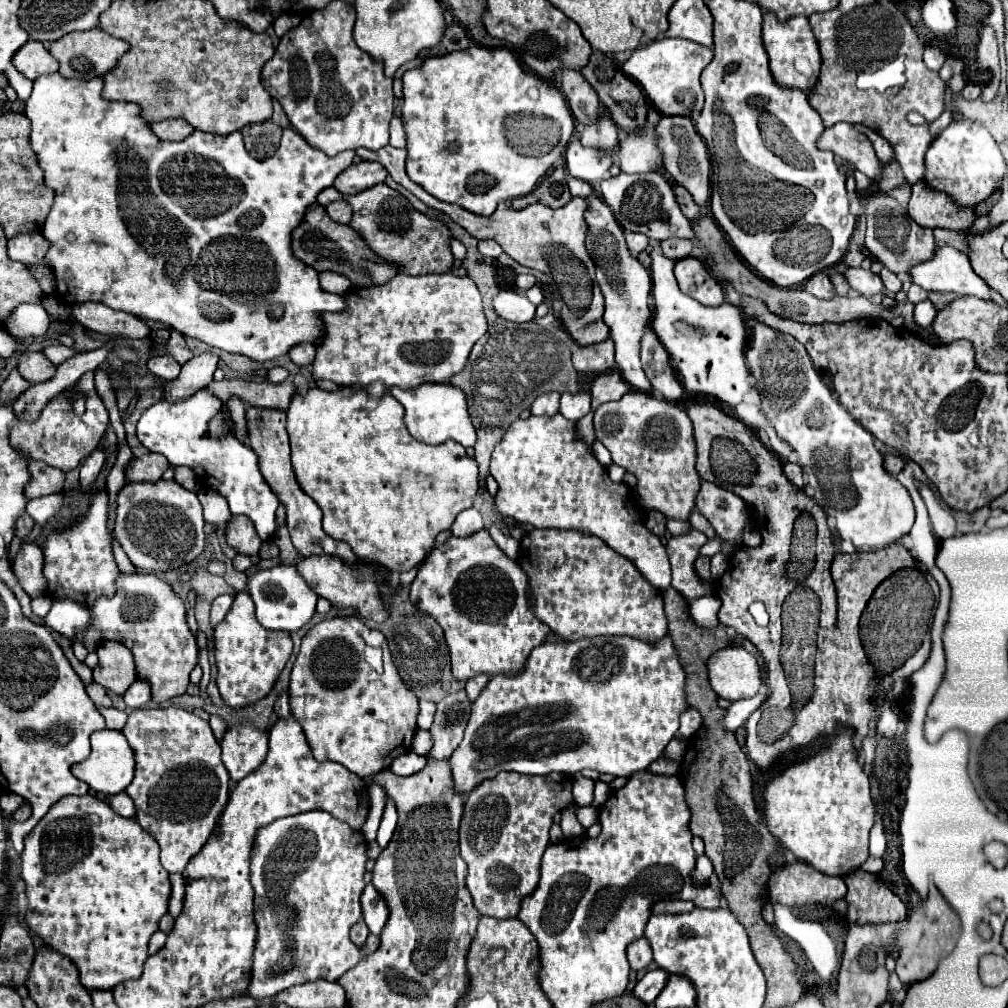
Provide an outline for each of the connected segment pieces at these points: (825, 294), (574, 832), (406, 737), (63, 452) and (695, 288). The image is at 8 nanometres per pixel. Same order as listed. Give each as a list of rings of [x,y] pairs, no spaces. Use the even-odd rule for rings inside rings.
[[[823,272],[813,274],[813,276],[805,282],[805,290],[809,290],[813,296],[823,298],[823,300],[831,300],[831,298],[835,298],[833,284],[831,284],[831,280],[829,280]]]
[[[571,806],[569,810],[563,812],[563,818],[561,818],[561,830],[565,834],[565,838],[573,838],[573,836],[581,836],[585,834],[585,828],[577,822],[575,818],[575,806]]]
[[[357,616],[321,620],[303,636],[291,672],[289,706],[319,762],[339,762],[359,778],[387,770],[397,756],[411,750],[417,704],[415,694],[405,688],[393,666],[385,636],[367,628]],[[367,646],[383,650],[381,674],[363,660]]]
[[[87,372],[81,376],[79,384],[75,386],[87,396],[87,410],[83,416],[75,416],[71,402],[67,400],[67,394],[57,394],[43,410],[37,422],[29,424],[23,420],[17,420],[13,430],[11,430],[11,444],[17,448],[19,454],[27,452],[35,460],[43,460],[45,464],[59,468],[63,472],[69,472],[81,464],[83,458],[87,458],[99,444],[107,424],[109,424],[109,414],[107,408],[103,406],[101,398],[95,392],[93,386],[93,372]]]
[[[683,258],[675,262],[675,278],[681,292],[695,298],[705,306],[721,306],[725,302],[725,292],[719,282],[705,270],[703,262],[697,258]]]

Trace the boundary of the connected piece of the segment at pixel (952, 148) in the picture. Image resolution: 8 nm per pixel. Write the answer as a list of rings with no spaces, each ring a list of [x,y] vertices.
[[[961,118],[951,122],[929,146],[925,156],[923,182],[933,190],[951,196],[957,206],[977,208],[981,202],[985,202],[999,190],[1005,172],[1005,158],[989,130],[977,122]]]

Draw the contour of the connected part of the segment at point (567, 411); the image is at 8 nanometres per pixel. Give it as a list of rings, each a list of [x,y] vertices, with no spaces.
[[[577,392],[577,394],[561,394],[559,412],[567,418],[567,420],[581,420],[587,412],[589,412],[589,394],[587,392]]]

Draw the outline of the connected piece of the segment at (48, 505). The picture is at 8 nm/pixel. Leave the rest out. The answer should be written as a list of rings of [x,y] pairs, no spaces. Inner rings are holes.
[[[55,492],[49,496],[35,498],[27,504],[27,514],[39,524],[45,526],[51,518],[55,518],[63,508],[63,492]]]

